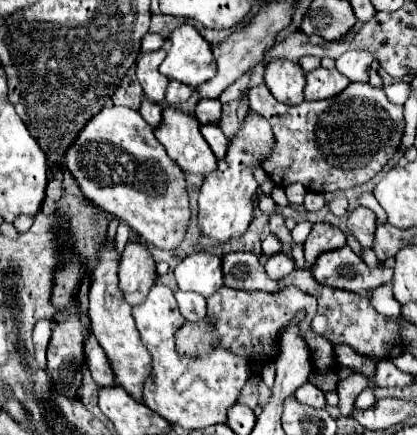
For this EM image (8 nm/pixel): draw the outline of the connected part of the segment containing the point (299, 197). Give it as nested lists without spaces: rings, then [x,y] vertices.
[[[293,183],[291,187],[287,187],[287,189],[285,189],[285,193],[287,193],[287,199],[289,199],[291,203],[303,203],[303,197],[305,197],[307,189],[305,189],[303,185]]]

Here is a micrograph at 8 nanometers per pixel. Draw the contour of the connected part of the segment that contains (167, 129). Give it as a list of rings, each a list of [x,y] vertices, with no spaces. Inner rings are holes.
[[[177,109],[163,111],[163,127],[155,131],[159,143],[167,149],[167,155],[185,171],[193,175],[209,175],[217,169],[217,159],[207,147],[199,131],[197,119]]]

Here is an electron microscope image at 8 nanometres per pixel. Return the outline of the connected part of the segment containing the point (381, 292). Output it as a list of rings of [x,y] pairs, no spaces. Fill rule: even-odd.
[[[385,283],[383,287],[377,287],[375,291],[371,291],[369,293],[369,301],[371,301],[371,307],[377,313],[387,315],[387,319],[401,317],[401,305],[391,295],[391,283]]]

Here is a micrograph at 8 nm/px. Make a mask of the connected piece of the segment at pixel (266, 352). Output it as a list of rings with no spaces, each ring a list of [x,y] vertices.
[[[221,287],[207,299],[207,317],[201,321],[185,321],[183,327],[175,333],[175,345],[181,357],[203,357],[211,351],[211,347],[221,347],[231,351],[233,355],[245,357],[253,367],[265,367],[269,361],[275,361],[279,355],[279,339],[285,329],[293,321],[299,311],[305,312],[305,318],[299,323],[301,337],[309,347],[309,361],[319,375],[333,373],[337,369],[333,345],[315,335],[310,323],[317,313],[317,300],[295,287],[287,287],[279,293],[257,293],[257,291],[237,291],[229,287]]]

